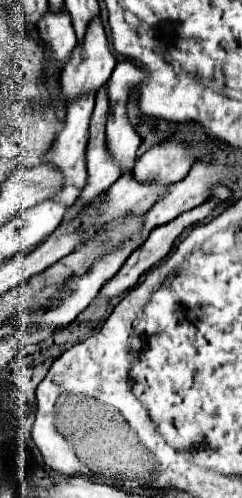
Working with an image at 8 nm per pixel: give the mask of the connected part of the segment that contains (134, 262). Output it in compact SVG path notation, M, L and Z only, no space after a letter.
M208 198L206 202L202 202L200 206L196 206L194 210L188 210L186 214L180 214L178 218L174 218L174 220L166 222L164 226L154 228L154 230L150 232L150 236L144 240L144 244L140 244L140 246L134 250L134 256L130 256L130 258L124 262L124 266L120 268L120 272L118 272L114 278L110 278L110 282L106 282L106 284L102 286L100 296L114 298L114 296L118 296L118 294L122 294L122 292L130 290L132 286L136 286L138 278L140 278L144 272L148 272L154 264L158 264L162 258L166 258L166 254L172 250L174 240L176 240L176 238L178 238L186 228L190 228L190 226L194 226L194 224L198 224L198 222L204 222L208 216L212 216L212 214L216 212L216 208L218 208L218 206L220 206L220 204L218 204L218 200L216 200L216 198Z

